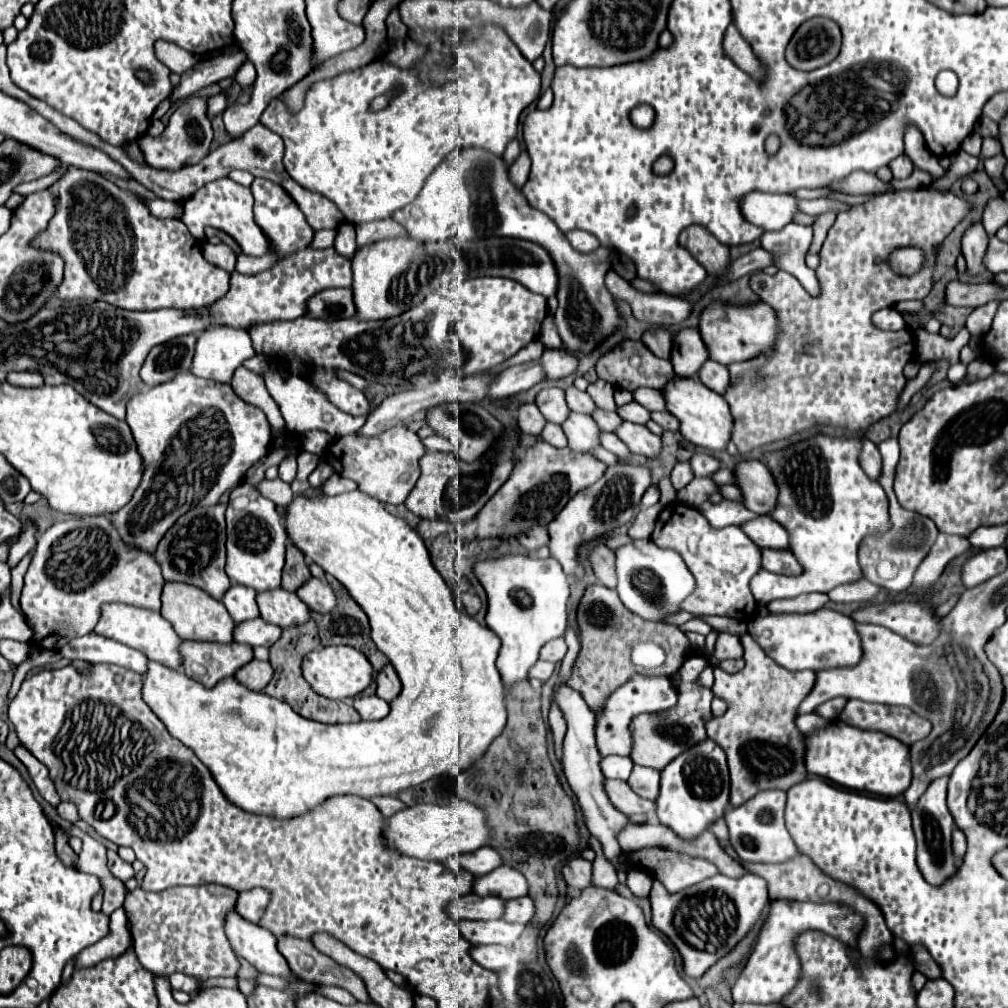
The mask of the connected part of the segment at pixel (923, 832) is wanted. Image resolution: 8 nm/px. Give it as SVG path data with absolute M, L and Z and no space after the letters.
M939 777L935 779L927 791L921 795L921 799L917 801L915 809L911 811L913 815L913 831L917 837L917 865L923 873L923 877L933 883L933 885L941 885L945 879L949 879L955 871L955 859L953 859L953 851L951 851L951 831L953 831L953 817L947 809L947 781L949 777Z

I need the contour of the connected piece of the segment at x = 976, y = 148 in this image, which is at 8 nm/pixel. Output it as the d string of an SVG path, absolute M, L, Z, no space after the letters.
M971 133L965 141L963 141L963 147L961 147L963 151L967 151L969 155L979 155L981 153L981 135L977 135L977 133Z

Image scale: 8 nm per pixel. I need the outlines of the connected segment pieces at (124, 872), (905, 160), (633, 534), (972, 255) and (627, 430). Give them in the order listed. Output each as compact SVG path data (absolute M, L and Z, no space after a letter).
M109 851L107 855L109 855L109 869L111 869L111 873L113 873L117 879L121 879L121 881L125 883L127 879L131 879L131 877L135 875L131 863L123 861L115 851Z
M899 155L897 159L889 161L889 169L891 169L895 179L905 179L905 177L909 177L913 173L913 163L911 163L911 159L907 155Z
M653 505L653 507L647 507L647 509L641 509L633 521L633 525L629 527L629 537L631 539L649 539L651 537L651 531L655 527L655 521L661 513L661 505Z
M981 223L971 225L963 233L961 249L963 249L963 255L967 259L967 269L973 275L985 271L985 267L983 267L983 255L985 255L985 249L987 249L987 233L985 233L985 229L983 229Z
M623 421L615 429L615 435L629 447L629 451L645 455L649 459L657 457L659 451L661 451L661 437L653 435L645 425Z

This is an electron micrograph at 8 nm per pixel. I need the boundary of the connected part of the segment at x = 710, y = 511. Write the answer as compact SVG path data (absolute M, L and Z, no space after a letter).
M723 499L721 503L709 503L709 505L701 505L699 511L705 515L705 519L715 527L715 529L723 529L729 525L741 525L749 519L755 519L757 513L745 509L741 503L737 501L727 501Z

